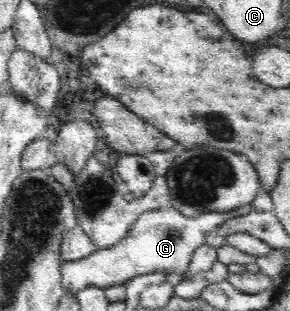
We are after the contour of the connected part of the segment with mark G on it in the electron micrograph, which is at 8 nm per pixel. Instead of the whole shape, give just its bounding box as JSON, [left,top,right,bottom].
[60,204,254,294]

